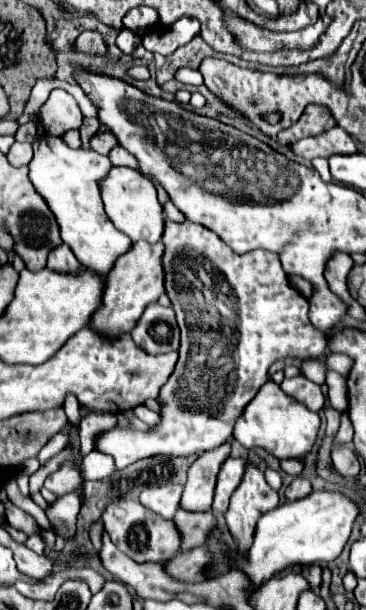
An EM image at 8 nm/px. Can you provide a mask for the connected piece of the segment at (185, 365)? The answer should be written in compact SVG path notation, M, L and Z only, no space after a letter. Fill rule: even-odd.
M189 220L181 224L165 222L163 244L165 244L165 256L163 256L165 288L167 296L171 298L173 310L177 314L177 324L181 328L179 362L169 382L161 388L161 398L165 404L161 412L161 422L157 424L155 430L139 432L133 428L129 430L113 428L97 438L95 448L99 452L111 454L119 470L127 468L129 464L141 458L157 454L189 456L221 446L233 434L235 420L239 418L243 408L251 402L251 398L255 398L259 388L271 380L269 368L275 360L301 358L301 360L323 362L327 358L327 334L313 328L313 324L309 322L307 318L309 302L291 286L287 274L283 272L279 254L269 250L251 250L247 254L235 254L227 244L223 244L223 240L215 232ZM231 316L235 318L233 330L237 332L237 342L233 348L229 340ZM231 358L235 362L235 374L237 374L235 382L231 382Z

